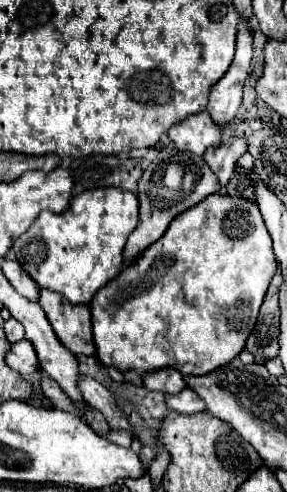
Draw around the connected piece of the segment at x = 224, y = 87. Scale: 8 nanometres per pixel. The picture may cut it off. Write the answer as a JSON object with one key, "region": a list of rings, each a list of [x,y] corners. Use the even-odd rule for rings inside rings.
{"region":[[[239,23],[237,33],[237,51],[229,71],[211,87],[207,113],[223,129],[237,113],[243,97],[243,83],[249,75],[253,57],[253,41],[245,23]]]}

